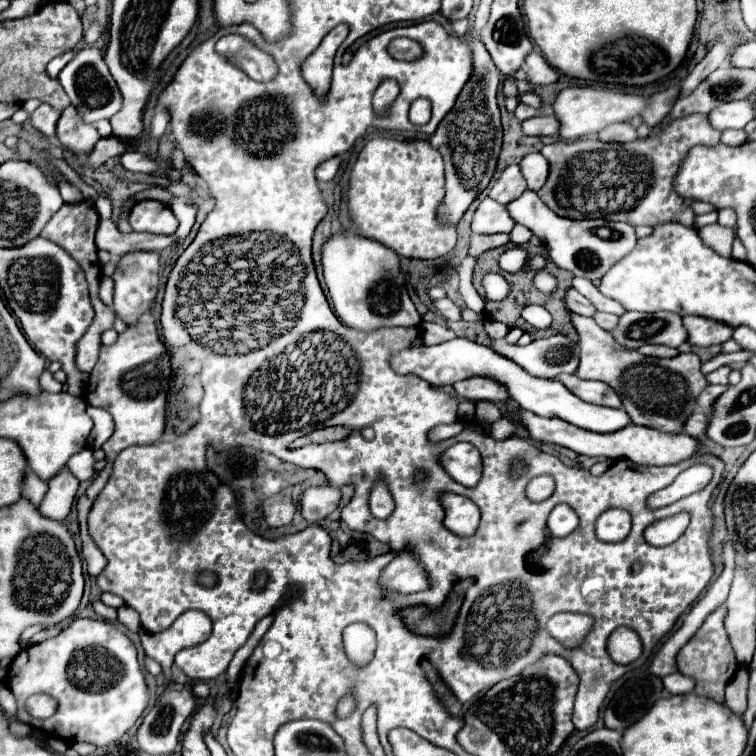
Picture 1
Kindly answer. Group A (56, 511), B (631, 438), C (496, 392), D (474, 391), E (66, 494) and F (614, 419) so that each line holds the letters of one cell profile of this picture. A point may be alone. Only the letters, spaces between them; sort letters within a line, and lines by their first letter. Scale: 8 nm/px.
A E
B
C D
F

